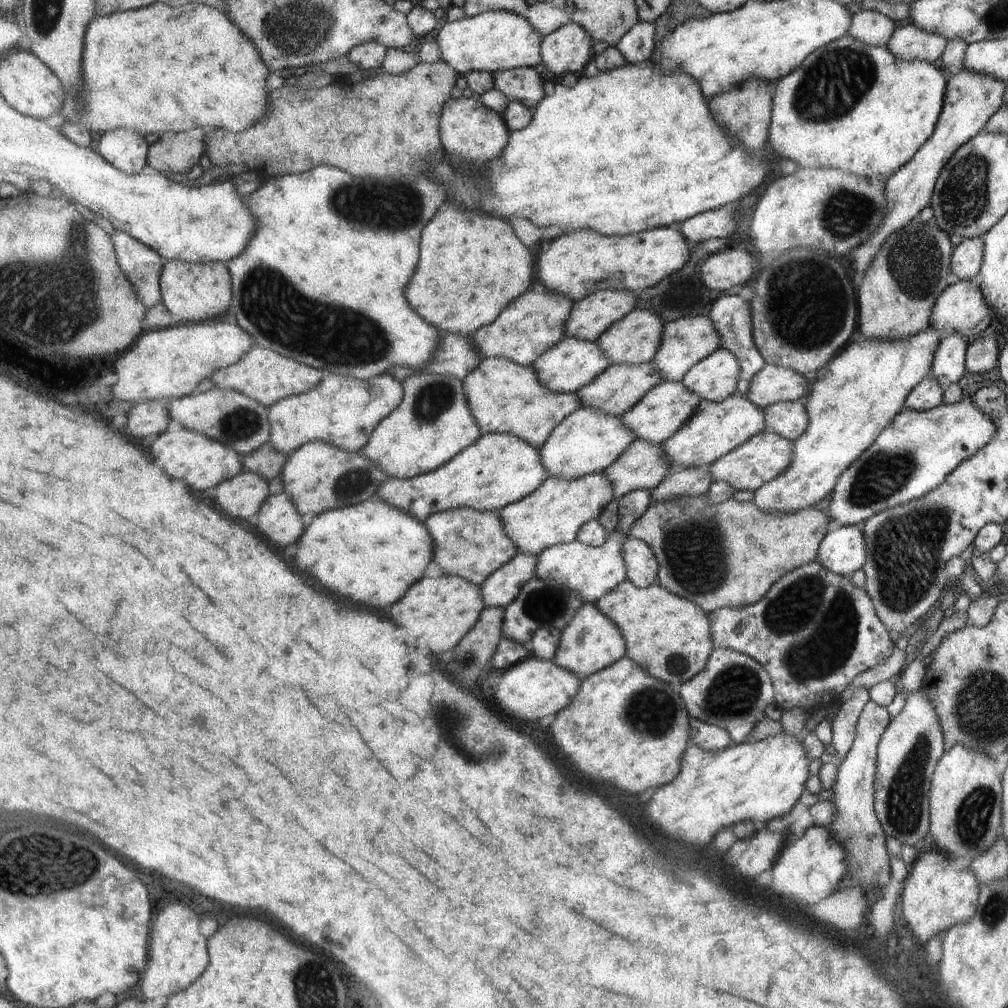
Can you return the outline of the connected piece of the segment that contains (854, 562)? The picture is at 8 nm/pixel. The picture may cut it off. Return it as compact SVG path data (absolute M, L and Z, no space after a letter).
M859 525L831 527L819 542L815 554L817 564L848 579L855 570L862 568L864 558L865 546Z

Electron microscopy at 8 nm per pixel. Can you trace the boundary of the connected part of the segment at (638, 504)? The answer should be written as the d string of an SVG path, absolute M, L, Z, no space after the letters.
M636 490L624 496L619 502L619 526L610 534L630 537L633 524L649 510L652 505L650 490Z

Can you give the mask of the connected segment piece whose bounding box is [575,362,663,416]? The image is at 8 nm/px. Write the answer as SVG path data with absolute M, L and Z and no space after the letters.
M648 362L647 364L639 364L639 366L631 366L631 364L612 364L607 367L603 375L597 376L591 384L583 386L581 390L575 392L581 398L583 406L589 408L599 408L605 414L613 414L613 416L621 416L625 412L629 412L631 408L639 402L658 384L663 383L663 376L657 372L655 364Z

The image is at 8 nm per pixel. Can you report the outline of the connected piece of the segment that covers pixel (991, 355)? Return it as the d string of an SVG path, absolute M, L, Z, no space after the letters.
M983 334L983 337L973 340L965 350L965 374L982 374L993 370L997 364L998 347L993 336Z

